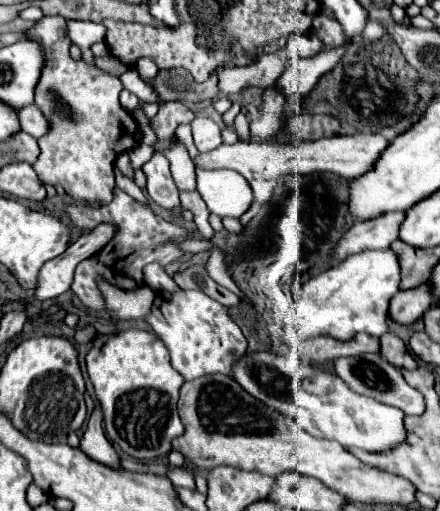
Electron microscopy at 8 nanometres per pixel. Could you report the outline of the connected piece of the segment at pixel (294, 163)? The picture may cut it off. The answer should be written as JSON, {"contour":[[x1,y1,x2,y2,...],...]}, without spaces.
{"contour":[[338,135,324,137,306,143,256,143,256,141,238,141,234,145,220,145,210,153,198,153,192,163,200,169,232,169,238,171,252,187,256,203,268,203,276,185,276,179,284,173,302,173,312,171,332,171,348,179,356,179,374,169,376,159,388,147,388,139,382,135]]}

